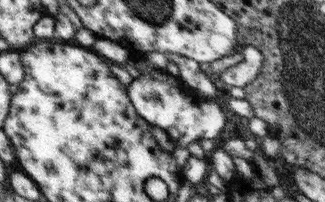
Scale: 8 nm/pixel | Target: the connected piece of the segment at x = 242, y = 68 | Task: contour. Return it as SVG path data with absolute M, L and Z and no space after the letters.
M254 46L240 47L239 50L244 55L244 59L219 73L219 78L228 86L247 89L254 84L257 75L260 73L264 56Z

